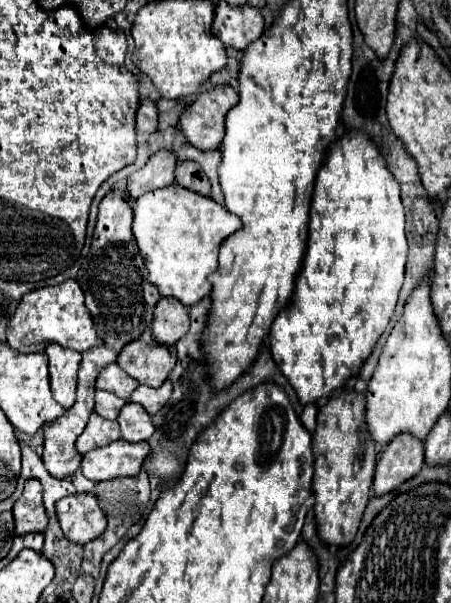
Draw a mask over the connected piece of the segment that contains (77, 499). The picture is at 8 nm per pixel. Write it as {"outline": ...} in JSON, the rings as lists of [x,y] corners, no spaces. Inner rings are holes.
{"outline":[[[77,493],[71,497],[63,497],[57,503],[57,517],[63,533],[73,543],[85,545],[91,539],[97,539],[105,531],[105,515],[97,505],[95,495]]]}

